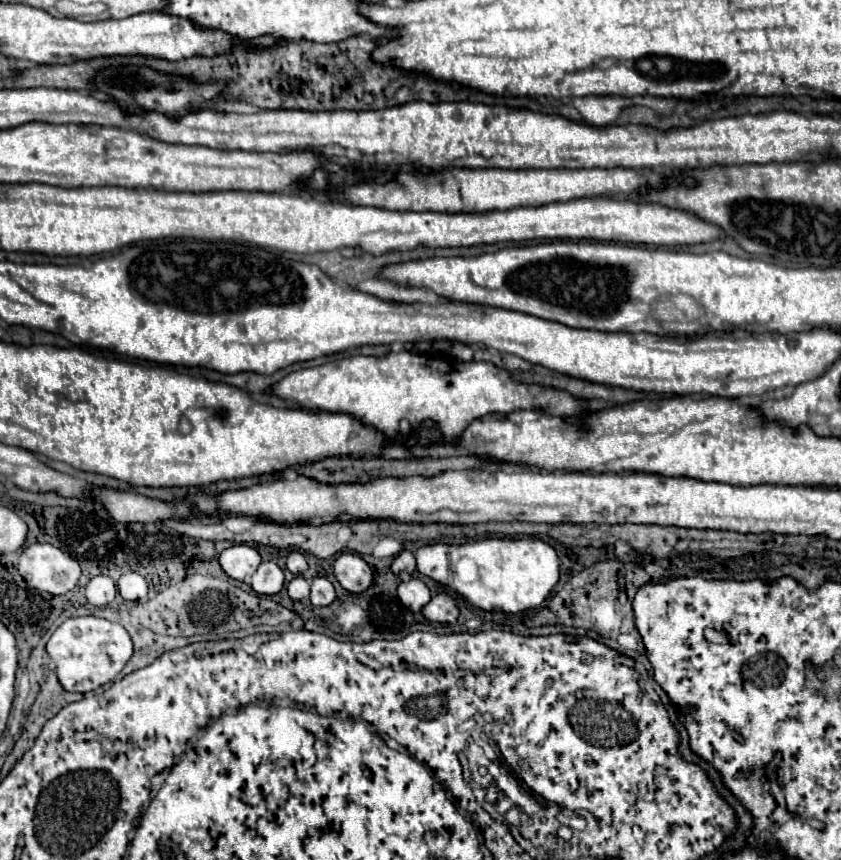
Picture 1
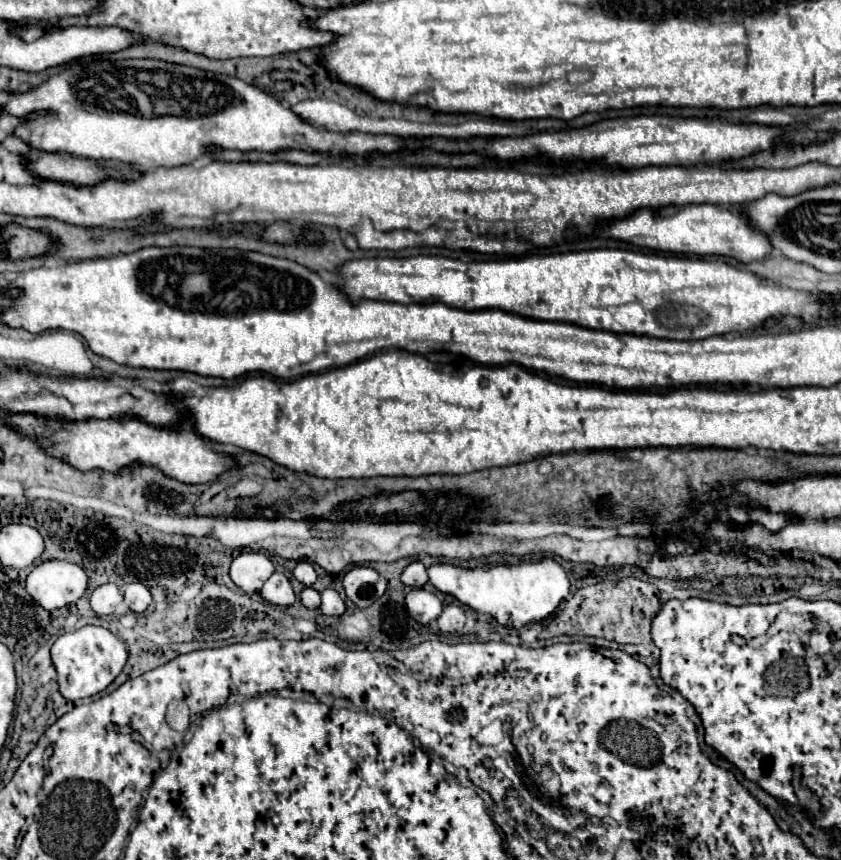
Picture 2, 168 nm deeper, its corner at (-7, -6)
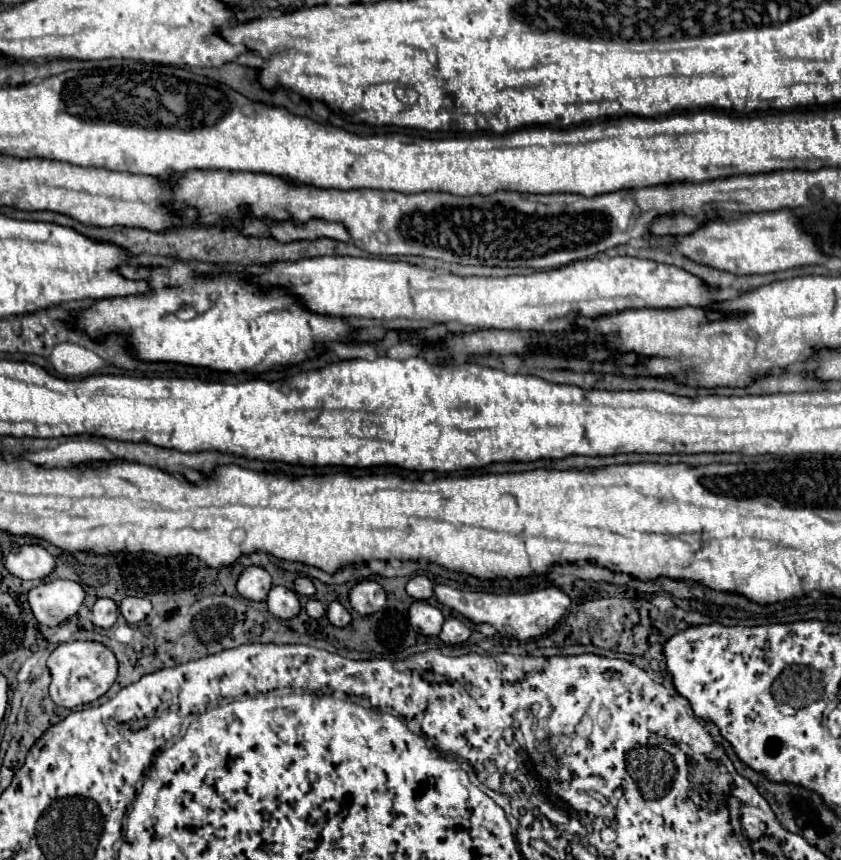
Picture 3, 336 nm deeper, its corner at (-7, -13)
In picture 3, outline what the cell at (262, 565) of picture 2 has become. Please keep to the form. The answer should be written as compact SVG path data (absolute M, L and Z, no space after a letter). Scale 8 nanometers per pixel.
M250 566L242 572L242 576L238 578L238 594L244 596L246 600L266 600L270 588L272 588L272 578L270 574L260 568L260 566Z

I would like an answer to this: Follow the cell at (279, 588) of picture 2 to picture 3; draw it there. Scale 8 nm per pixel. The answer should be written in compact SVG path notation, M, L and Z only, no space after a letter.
M274 586L268 594L268 610L282 620L290 620L294 616L298 616L300 612L300 602L296 592L284 588L284 586Z

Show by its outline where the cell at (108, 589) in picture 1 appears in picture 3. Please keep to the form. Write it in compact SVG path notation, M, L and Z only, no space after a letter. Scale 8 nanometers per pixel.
M98 598L92 608L92 624L96 628L112 628L118 618L118 606L110 598Z

